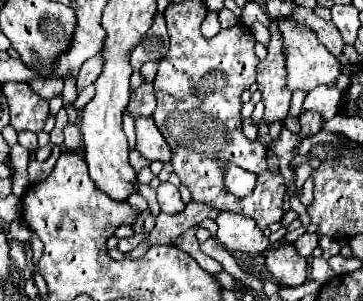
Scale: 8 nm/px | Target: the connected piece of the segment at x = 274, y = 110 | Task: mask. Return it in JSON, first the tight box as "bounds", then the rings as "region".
{"bounds":[257,21,291,121],"region":[[[271,21],[271,43],[269,53],[263,63],[257,67],[257,85],[265,103],[265,121],[285,119],[289,113],[291,91],[287,89],[287,69],[285,57],[281,53],[281,33],[277,31],[277,21]]]}

